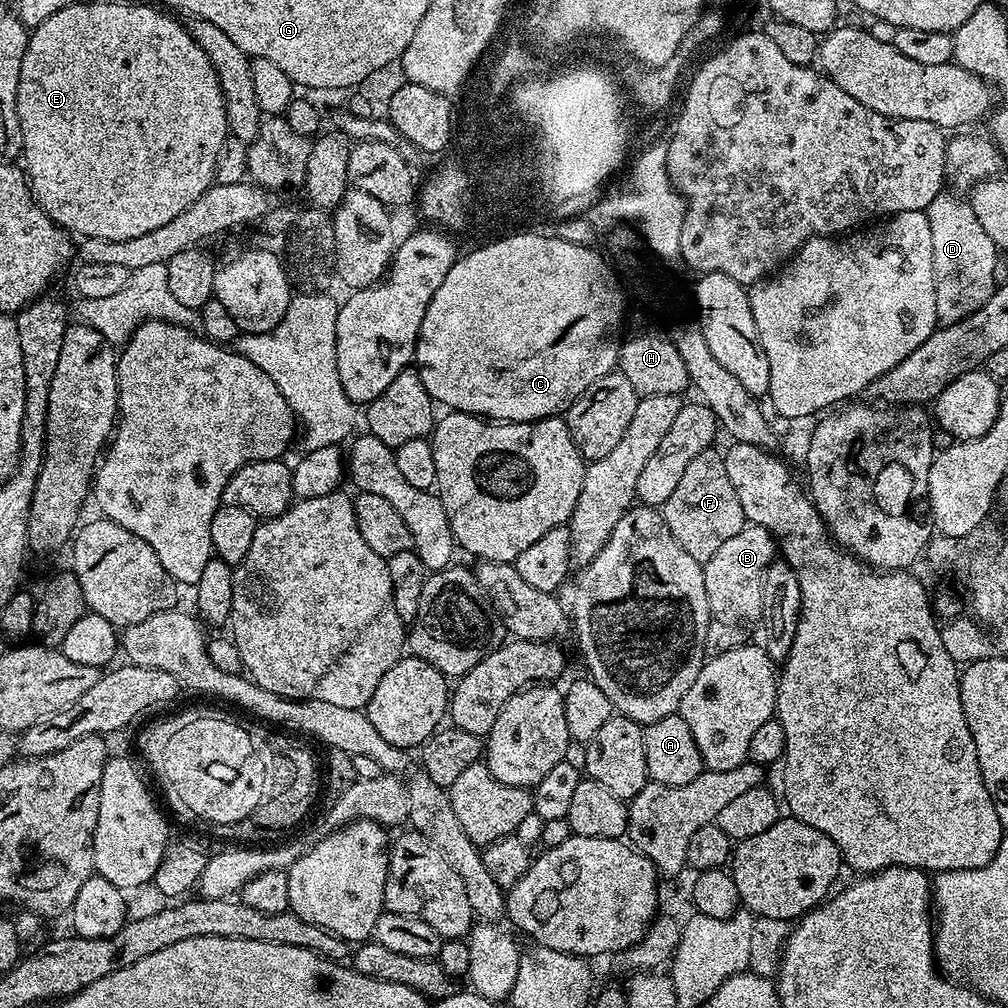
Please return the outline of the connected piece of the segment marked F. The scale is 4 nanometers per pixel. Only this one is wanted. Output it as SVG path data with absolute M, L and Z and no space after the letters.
M705 446L690 457L658 515L666 522L666 530L674 534L674 542L678 542L690 558L701 562L708 560L734 530L746 523L738 506L738 494L734 494L734 486L730 486L730 478L726 478L724 457L717 449L715 452L711 446Z

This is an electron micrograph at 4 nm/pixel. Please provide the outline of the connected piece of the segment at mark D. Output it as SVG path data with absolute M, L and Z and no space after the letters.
M942 186L919 209L922 222L926 222L926 242L930 242L930 274L932 275L932 323L950 326L950 322L962 322L979 308L987 306L993 295L992 272L994 257L982 230L974 226L970 210L953 191Z

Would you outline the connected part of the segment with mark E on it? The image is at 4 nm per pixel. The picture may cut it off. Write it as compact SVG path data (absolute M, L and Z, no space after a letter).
M94 6L70 10L36 29L34 46L26 58L26 70L22 70L20 91L20 118L24 128L24 140L28 143L26 163L36 193L46 206L62 222L91 238L138 238L162 222L170 222L180 210L203 188L207 188L218 155L216 143L222 137L220 90L207 61L197 52L195 45L184 36L182 30L165 16L148 12L144 8L116 6Z

